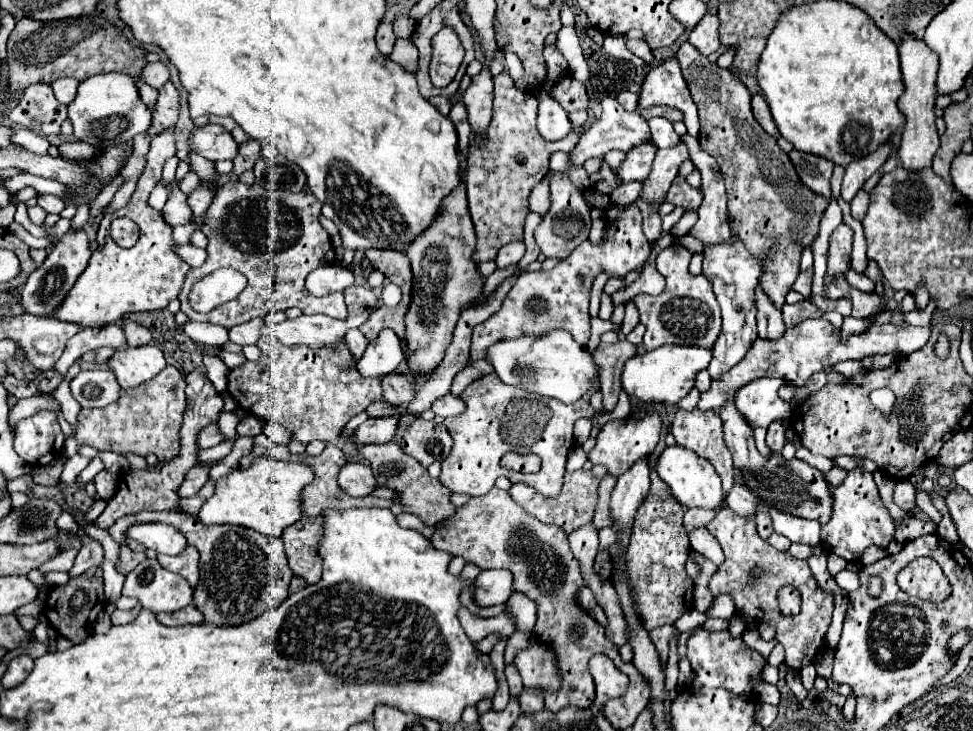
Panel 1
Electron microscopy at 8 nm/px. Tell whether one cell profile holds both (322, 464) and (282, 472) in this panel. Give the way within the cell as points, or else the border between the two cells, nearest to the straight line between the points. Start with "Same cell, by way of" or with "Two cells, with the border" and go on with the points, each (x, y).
Two cells, with the border (279, 461), (294, 464), (307, 464), (313, 470), (313, 481), (311, 481), (308, 485), (305, 485), (300, 494), (300, 502), (304, 516)

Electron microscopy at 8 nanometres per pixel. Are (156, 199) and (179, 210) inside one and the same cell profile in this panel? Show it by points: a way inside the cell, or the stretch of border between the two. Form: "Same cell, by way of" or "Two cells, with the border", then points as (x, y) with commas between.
Two cells, with the border (159, 184), (161, 184), (163, 187), (166, 187), (167, 190), (166, 203), (162, 210)

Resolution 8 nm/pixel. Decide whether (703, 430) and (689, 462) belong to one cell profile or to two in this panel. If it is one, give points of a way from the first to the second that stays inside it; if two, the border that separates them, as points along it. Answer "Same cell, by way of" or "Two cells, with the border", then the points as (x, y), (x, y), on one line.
Two cells, with the border (677, 444), (682, 448), (694, 451), (699, 457), (705, 458), (713, 465), (714, 472), (717, 472), (717, 475), (722, 479), (723, 491), (726, 495)

